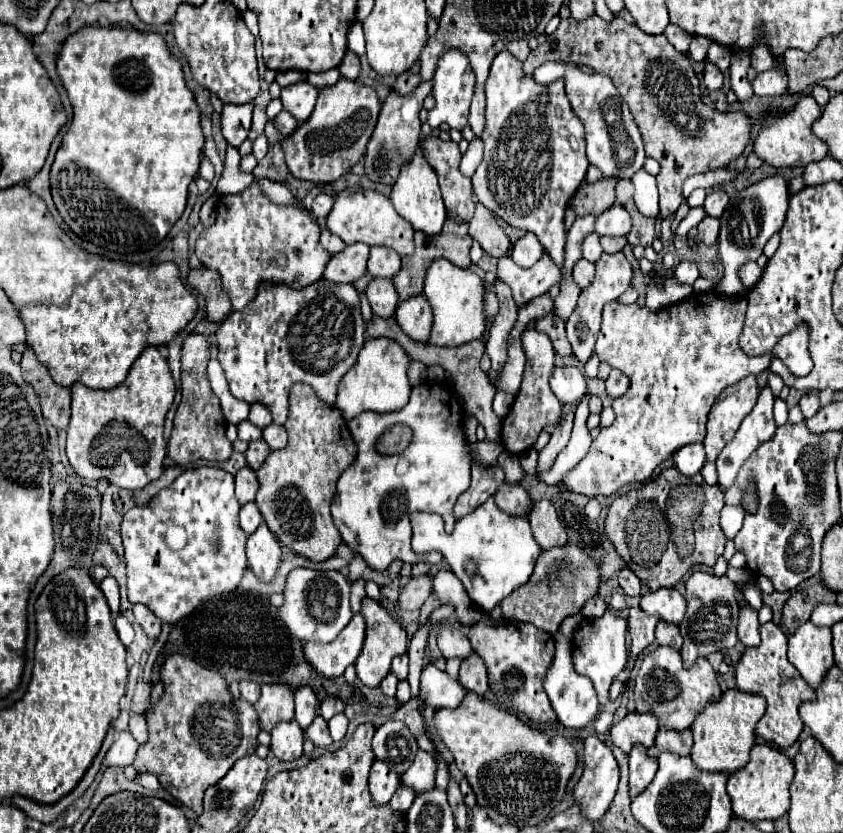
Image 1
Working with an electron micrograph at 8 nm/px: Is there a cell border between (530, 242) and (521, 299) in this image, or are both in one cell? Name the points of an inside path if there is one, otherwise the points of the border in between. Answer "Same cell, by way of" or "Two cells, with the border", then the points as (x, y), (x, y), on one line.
Two cells, with the border (510, 256), (514, 263), (517, 263), (520, 267), (528, 268), (533, 267), (545, 255), (545, 252)

